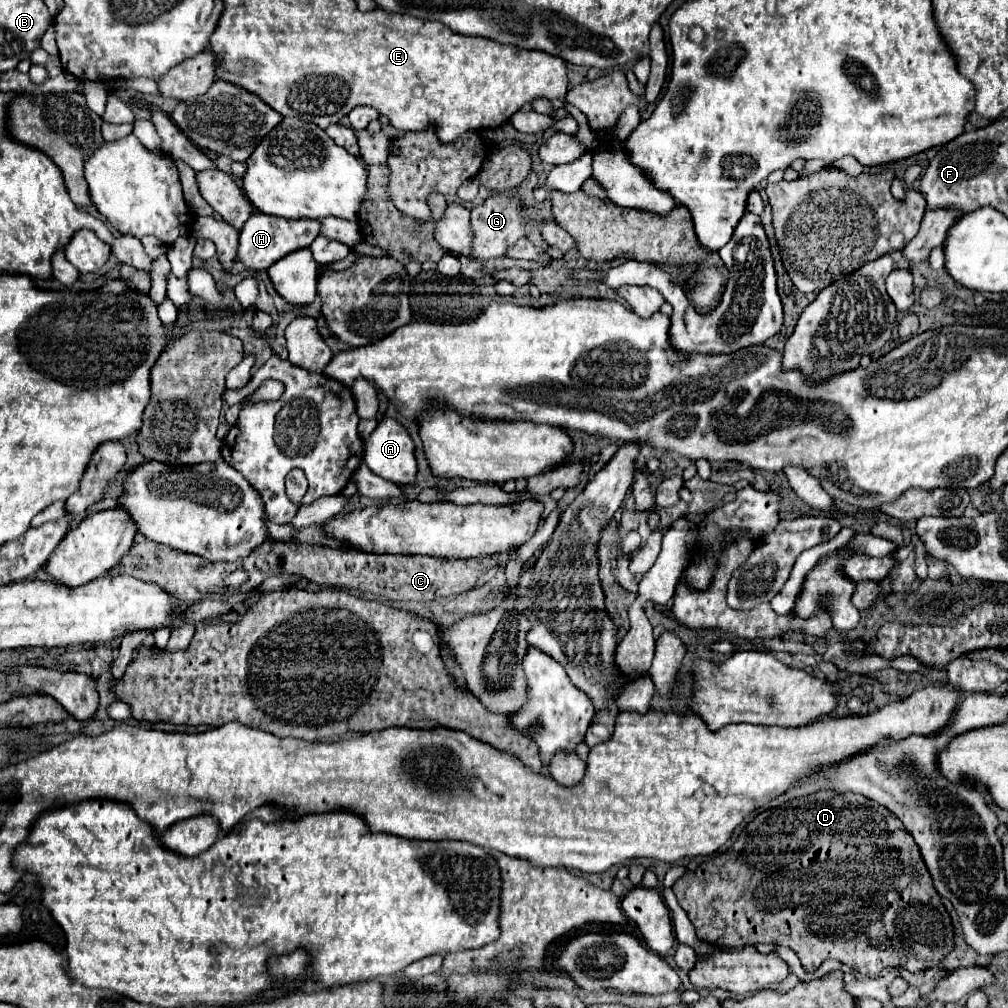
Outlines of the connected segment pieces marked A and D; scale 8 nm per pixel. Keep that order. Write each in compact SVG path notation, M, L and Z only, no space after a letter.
M383 418L379 426L373 430L373 434L365 440L365 452L363 452L365 464L383 480L395 482L399 486L413 484L417 478L417 458L415 458L415 446L409 436L409 432L395 420L395 418Z
M821 790L809 796L801 796L801 798L793 798L787 800L779 806L767 808L763 812L759 812L757 816L753 816L741 830L741 834L737 836L737 840L731 846L731 854L729 850L723 854L717 854L715 858L709 858L707 862L699 864L697 870L687 872L683 878L679 878L673 886L673 892L681 904L681 908L687 912L689 920L695 926L695 934L699 940L715 944L719 948L741 948L745 944L779 944L779 946L789 946L791 950L797 952L803 968L807 972L817 970L825 960L839 960L843 964L849 964L853 968L857 968L861 974L865 976L879 976L881 972L923 972L929 968L937 968L941 964L941 960L953 950L955 946L955 932L953 932L953 924L951 924L951 916L945 910L941 896L937 894L933 880L929 876L929 870L925 866L925 860L919 852L919 846L915 844L913 836L905 830L905 826L901 824L901 820L897 820L897 816L893 812L889 812L887 808L883 808L881 804L853 794L853 792L831 792L831 790Z

